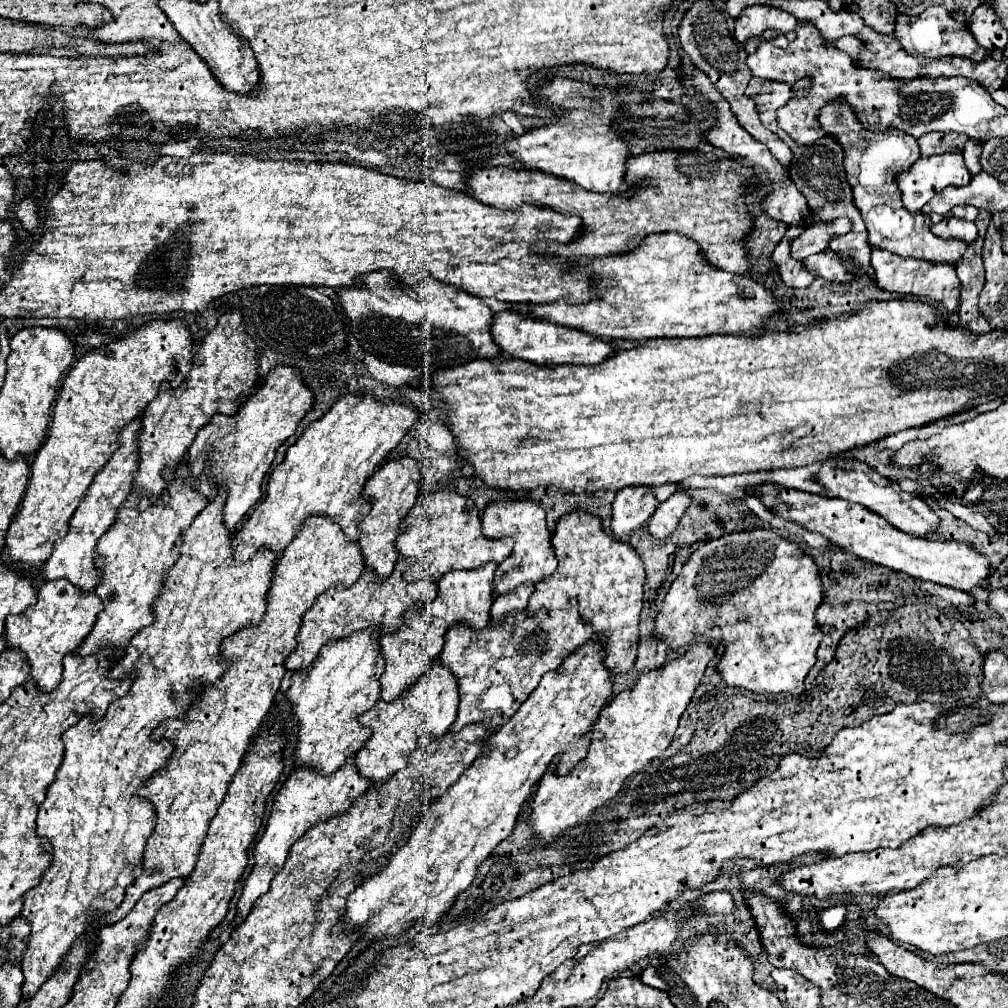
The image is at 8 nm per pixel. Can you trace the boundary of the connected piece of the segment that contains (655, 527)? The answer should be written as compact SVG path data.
M674 493L668 501L660 503L660 507L650 517L650 523L648 523L648 531L652 533L652 537L660 541L668 539L676 529L680 517L684 515L684 511L690 507L690 503L692 503L692 497L688 493Z

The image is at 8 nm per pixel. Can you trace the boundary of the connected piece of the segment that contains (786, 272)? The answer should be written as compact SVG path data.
M806 223L800 225L790 225L782 237L782 241L778 243L778 247L774 249L774 263L778 265L780 277L788 287L808 287L814 281L814 273L808 273L804 269L804 261L794 259L790 255L790 243L806 229Z

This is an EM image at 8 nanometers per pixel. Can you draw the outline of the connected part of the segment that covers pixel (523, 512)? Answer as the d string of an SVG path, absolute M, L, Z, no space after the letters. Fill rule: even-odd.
M496 499L488 501L484 513L482 513L482 527L486 537L500 539L510 537L514 539L514 549L504 563L496 569L496 581L494 581L494 595L510 593L520 583L538 583L546 575L554 573L558 567L556 555L552 553L552 533L546 527L546 513L540 505L532 501L512 501L512 499Z

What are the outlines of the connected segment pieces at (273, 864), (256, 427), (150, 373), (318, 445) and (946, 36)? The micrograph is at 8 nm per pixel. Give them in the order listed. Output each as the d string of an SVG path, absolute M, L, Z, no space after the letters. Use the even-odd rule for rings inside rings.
M354 755L348 757L346 765L342 765L336 773L330 773L330 775L312 773L312 769L294 769L290 773L288 781L282 785L282 789L274 797L266 831L254 847L256 865L244 883L244 891L242 891L242 897L238 901L238 915L234 919L236 923L244 921L244 917L250 913L254 901L270 889L270 881L274 879L274 875L282 869L282 865L288 859L290 845L296 843L296 839L300 839L318 821L326 821L332 815L346 813L350 809L350 805L358 799L358 795L364 793L370 785L372 785L372 781L368 781L356 769Z
M278 365L270 369L258 391L252 393L248 401L244 401L244 405L240 405L240 411L236 411L232 417L224 417L222 413L218 413L216 417L212 417L208 427L200 429L200 433L196 435L192 447L188 449L192 485L198 493L208 497L208 501L216 497L218 485L228 487L224 523L232 533L236 533L236 525L262 497L262 483L270 471L276 449L290 435L294 435L296 425L312 409L312 403L314 395L304 385L300 371L290 365ZM208 471L212 471L214 475L212 483L206 475Z
M154 319L128 337L112 341L78 359L56 399L46 443L36 451L20 509L6 533L6 553L22 567L44 563L52 545L68 533L68 523L94 475L120 447L120 431L158 395L162 381L182 385L192 367L192 335L184 321Z
M370 393L342 395L324 417L306 427L302 437L288 449L286 459L274 467L266 499L232 539L236 561L248 561L262 545L282 555L304 519L314 513L338 521L346 537L358 541L358 523L372 508L372 503L362 497L364 483L420 417L420 409L400 401L376 401Z
M930 7L924 13L910 17L910 15L898 15L896 17L896 29L894 37L900 41L900 45L910 55L924 55L924 57L942 57L942 55L960 55L974 61L982 61L988 53L984 47L980 47L970 33L966 23L954 21L944 7Z

